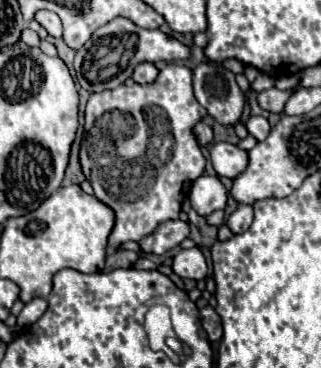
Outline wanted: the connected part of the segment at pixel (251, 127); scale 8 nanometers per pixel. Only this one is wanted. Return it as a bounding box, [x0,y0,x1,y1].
[247,116,271,142]

